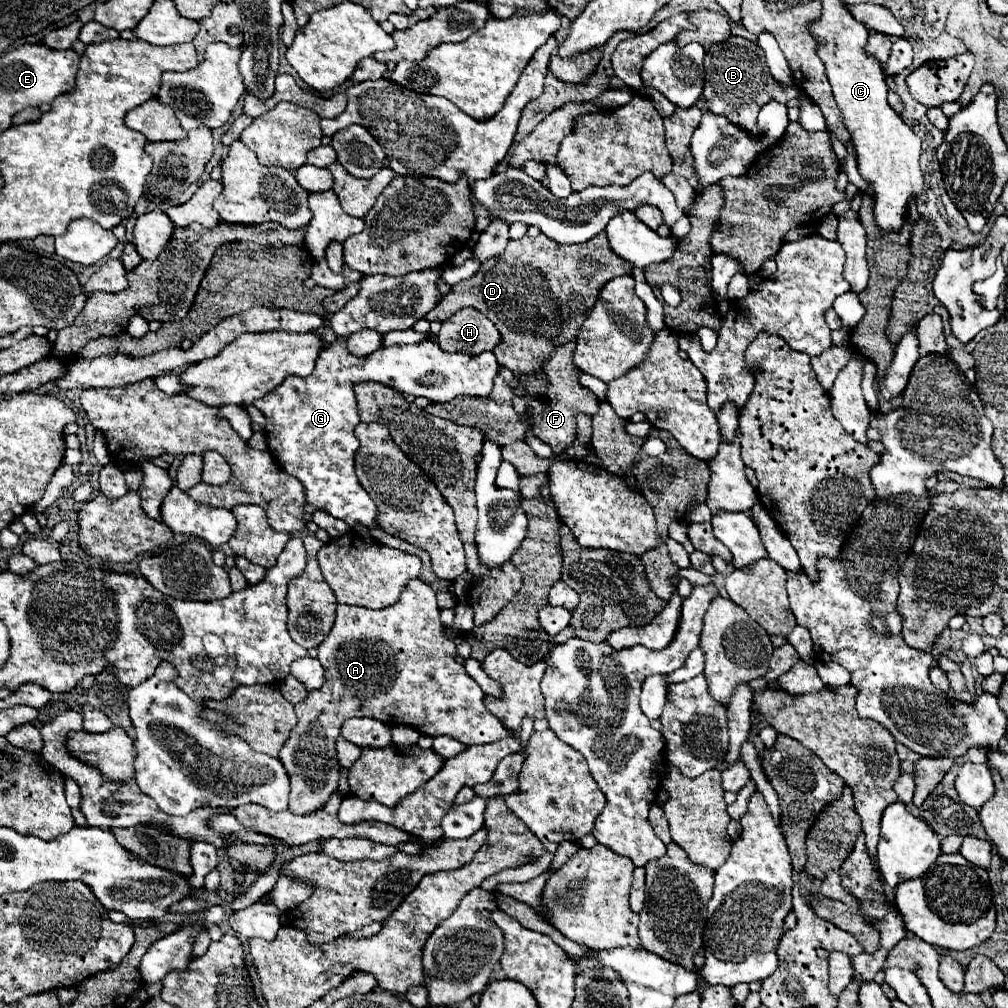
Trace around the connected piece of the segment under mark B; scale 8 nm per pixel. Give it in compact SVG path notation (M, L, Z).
M728 37L726 41L712 45L706 51L704 67L706 67L706 79L704 79L704 91L702 91L704 107L714 115L726 115L730 123L746 129L752 137L762 135L762 131L756 125L756 117L762 105L770 101L786 103L788 99L794 99L800 95L800 89L796 89L794 85L788 87L778 83L768 71L764 51L756 43L742 37Z

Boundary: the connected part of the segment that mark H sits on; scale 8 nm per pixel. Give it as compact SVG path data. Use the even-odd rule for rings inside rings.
M466 307L442 323L436 341L446 353L458 351L480 355L482 351L492 351L498 345L500 333L494 323L488 321L488 317L472 307Z

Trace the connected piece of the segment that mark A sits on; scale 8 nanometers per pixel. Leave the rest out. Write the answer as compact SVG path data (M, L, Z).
M420 579L408 581L402 597L388 609L374 611L340 603L336 607L334 627L318 647L318 661L326 671L326 683L322 685L322 689L308 693L308 697L294 707L298 723L280 749L280 761L282 765L286 765L286 773L290 777L288 809L294 815L314 813L314 809L322 809L322 805L336 791L340 779L340 763L336 759L334 743L340 735L340 725L350 717L372 717L390 727L410 725L422 735L450 735L464 745L492 743L508 737L508 729L502 725L502 721L484 707L482 689L472 681L464 665L454 661L454 657L456 645L444 635L436 595L432 587L428 587Z

